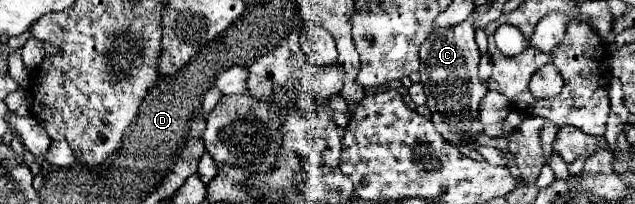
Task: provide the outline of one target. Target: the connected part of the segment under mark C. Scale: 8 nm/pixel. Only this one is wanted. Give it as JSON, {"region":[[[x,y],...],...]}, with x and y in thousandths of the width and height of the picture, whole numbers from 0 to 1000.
{"region":[[[732,93],[729,113],[704,142],[682,142],[669,211],[663,221],[663,407],[672,466],[672,525],[679,554],[751,554],[757,475],[767,456],[767,417],[754,397],[751,319],[754,319],[754,230],[748,211],[745,93]]]}

